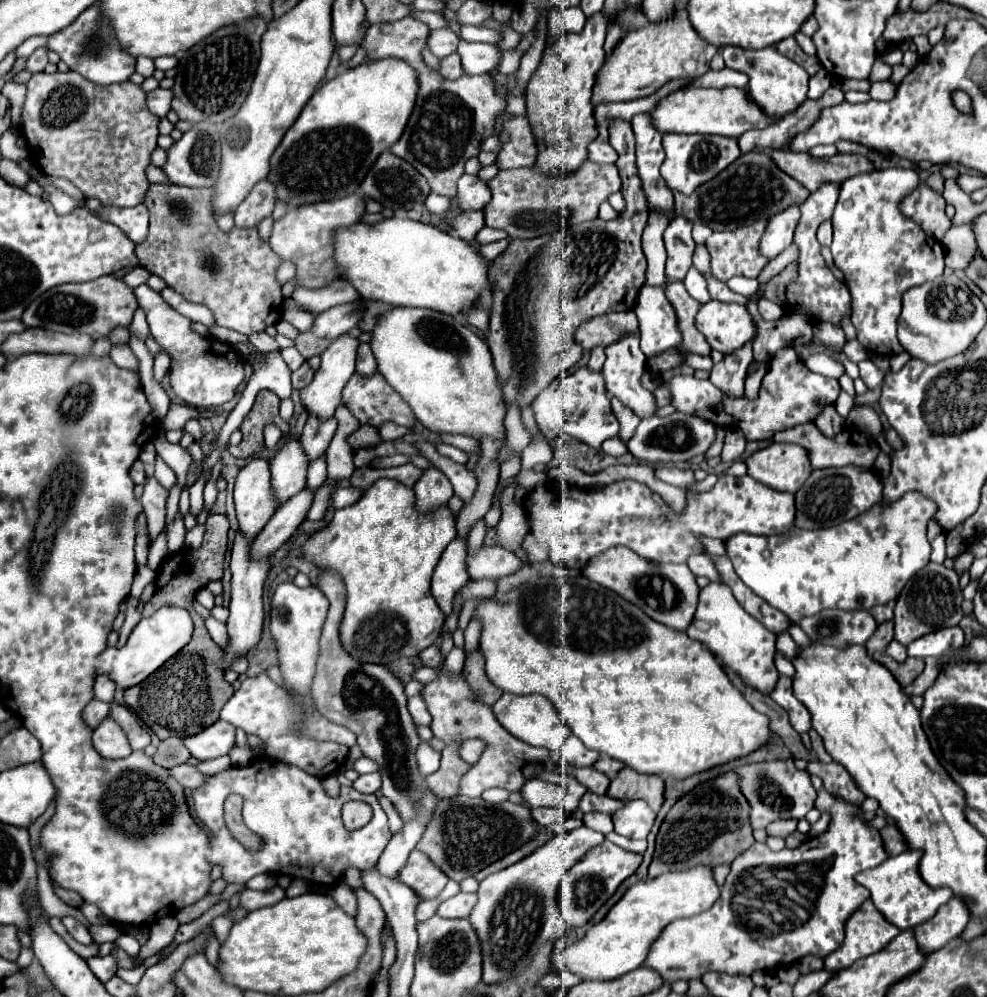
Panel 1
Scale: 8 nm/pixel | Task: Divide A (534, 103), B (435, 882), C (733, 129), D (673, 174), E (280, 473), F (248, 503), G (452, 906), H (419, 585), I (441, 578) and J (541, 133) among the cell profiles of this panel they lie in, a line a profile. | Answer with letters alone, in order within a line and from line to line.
A J
B
C
D
E
F
G
H
I

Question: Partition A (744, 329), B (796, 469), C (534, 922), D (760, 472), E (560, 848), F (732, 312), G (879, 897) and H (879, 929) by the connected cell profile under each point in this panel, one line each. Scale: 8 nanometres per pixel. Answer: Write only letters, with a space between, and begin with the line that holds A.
A F
B D
C E
G
H

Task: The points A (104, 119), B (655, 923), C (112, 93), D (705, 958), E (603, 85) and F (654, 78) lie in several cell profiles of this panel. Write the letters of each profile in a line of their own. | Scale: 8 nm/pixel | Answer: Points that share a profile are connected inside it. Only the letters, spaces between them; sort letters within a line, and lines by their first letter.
A C
B
D
E F

